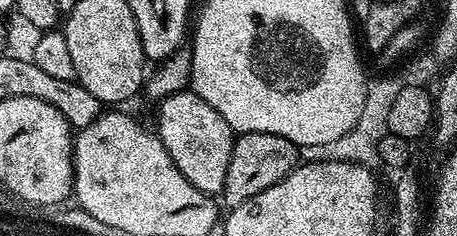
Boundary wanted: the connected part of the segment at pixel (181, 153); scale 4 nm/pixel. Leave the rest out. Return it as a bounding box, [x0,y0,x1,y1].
[157,90,236,197]

